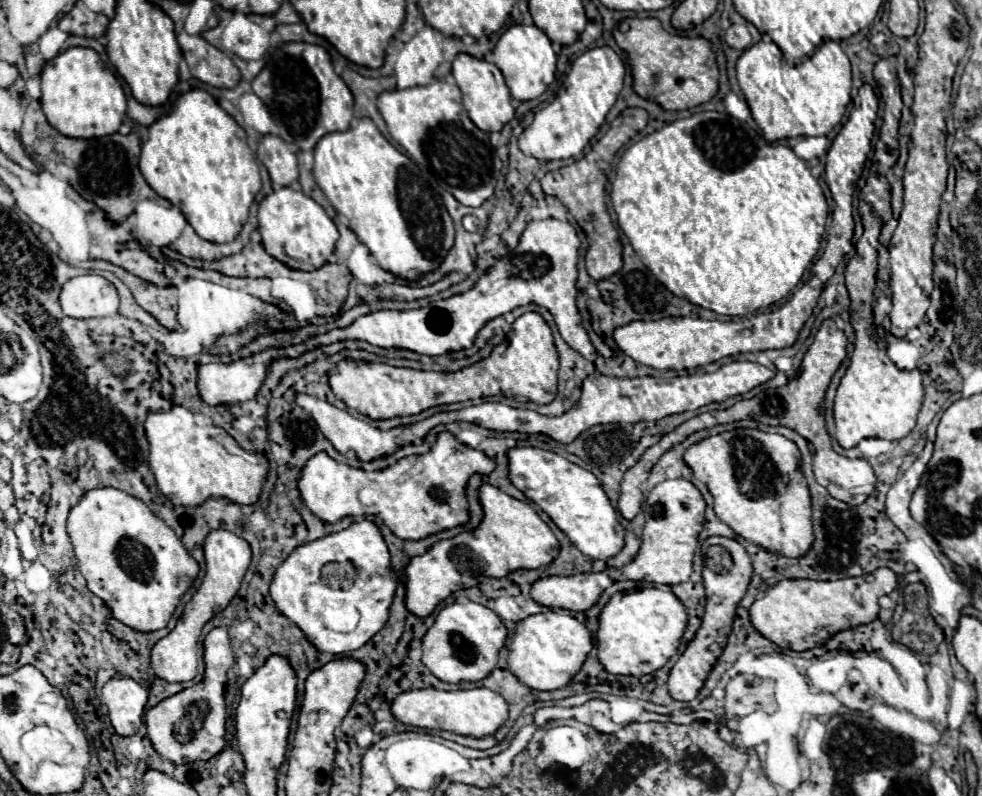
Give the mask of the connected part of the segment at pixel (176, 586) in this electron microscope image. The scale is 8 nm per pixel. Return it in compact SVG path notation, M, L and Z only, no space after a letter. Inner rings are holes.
M98 488L86 492L82 500L70 510L68 536L74 544L78 570L86 578L88 590L104 600L116 620L136 632L154 632L164 628L172 618L180 598L200 572L198 562L188 554L172 528L156 518L144 502L116 488Z

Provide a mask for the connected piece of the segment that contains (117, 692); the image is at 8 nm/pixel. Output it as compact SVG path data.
M112 678L102 688L102 700L108 706L108 716L120 736L132 736L142 726L148 688L132 678Z

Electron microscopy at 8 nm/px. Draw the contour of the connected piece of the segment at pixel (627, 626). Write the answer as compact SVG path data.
M644 588L634 592L618 592L600 614L598 660L610 674L652 674L678 652L686 624L688 612L670 590L664 592L660 588Z

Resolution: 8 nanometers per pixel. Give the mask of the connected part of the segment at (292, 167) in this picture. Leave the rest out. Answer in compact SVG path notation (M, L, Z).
M264 136L256 150L258 160L268 168L272 184L290 186L298 180L298 160L288 144L278 136Z

